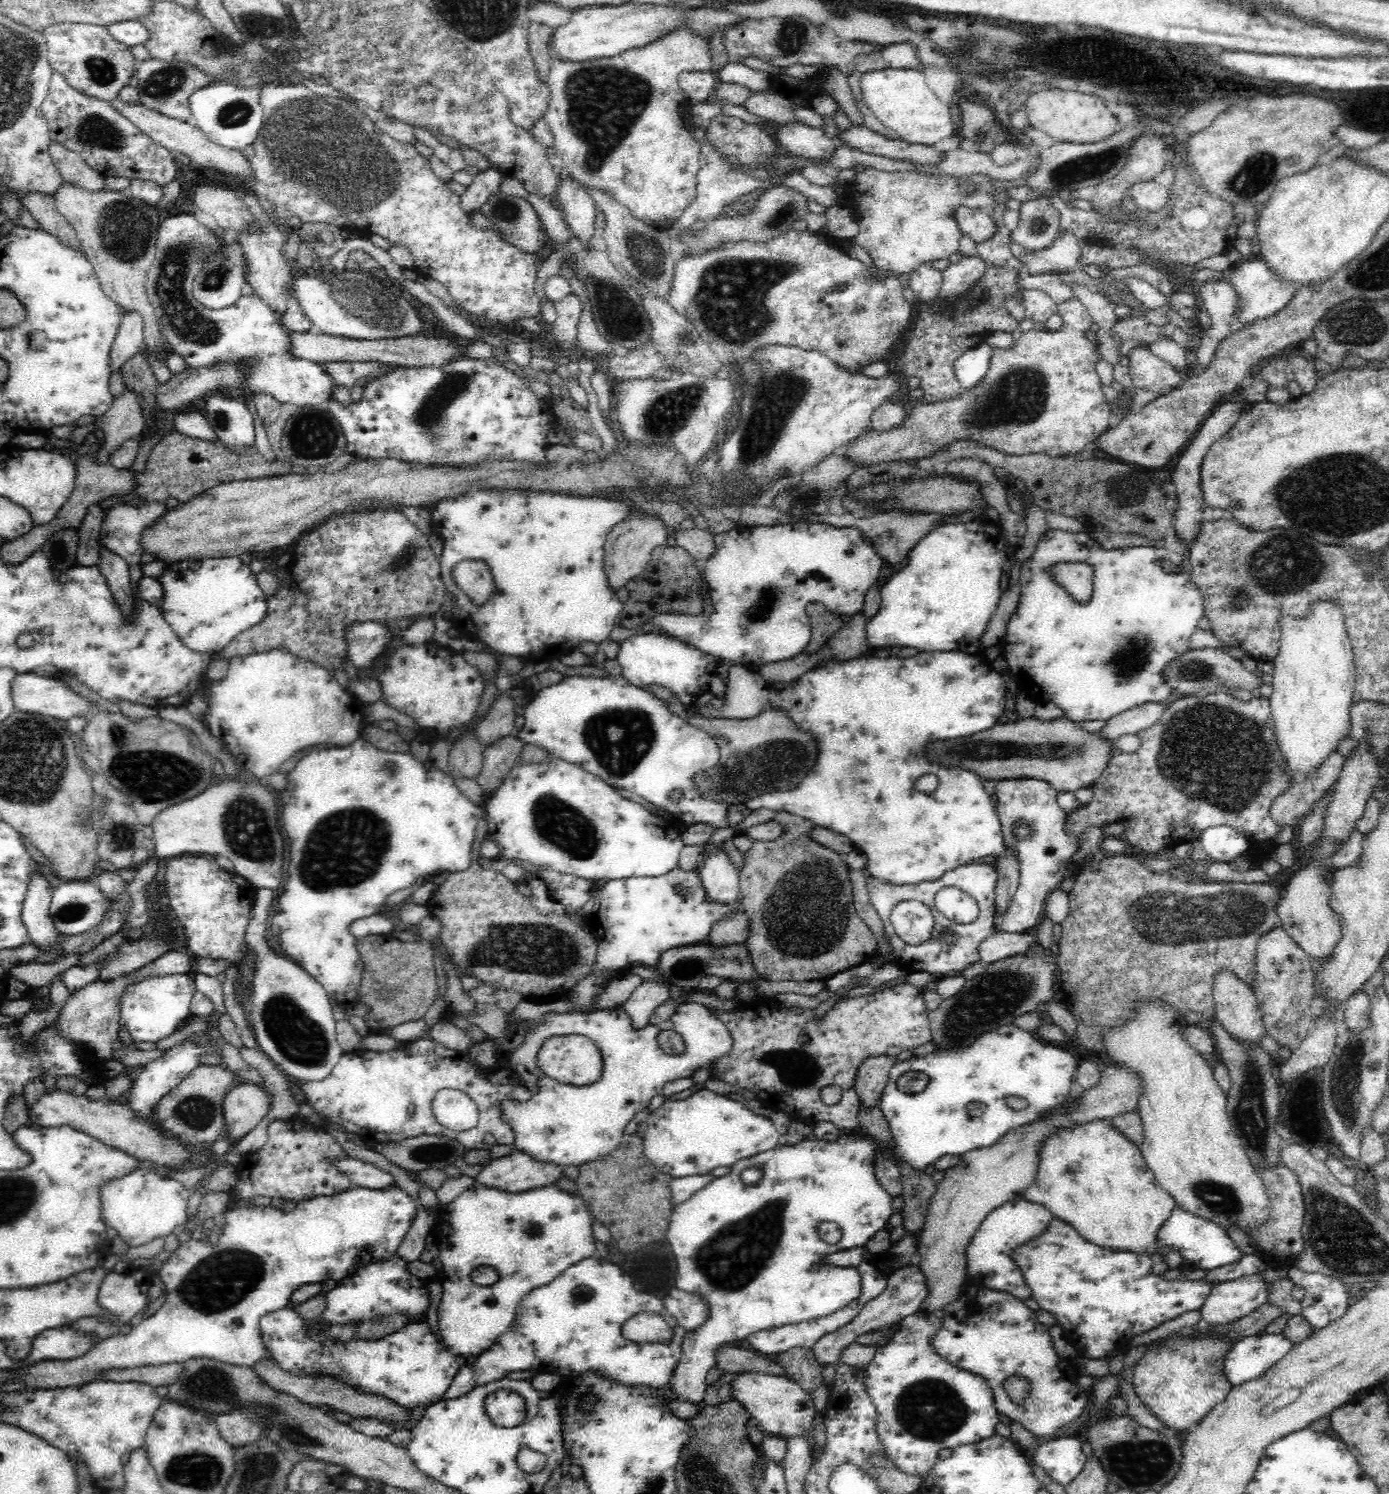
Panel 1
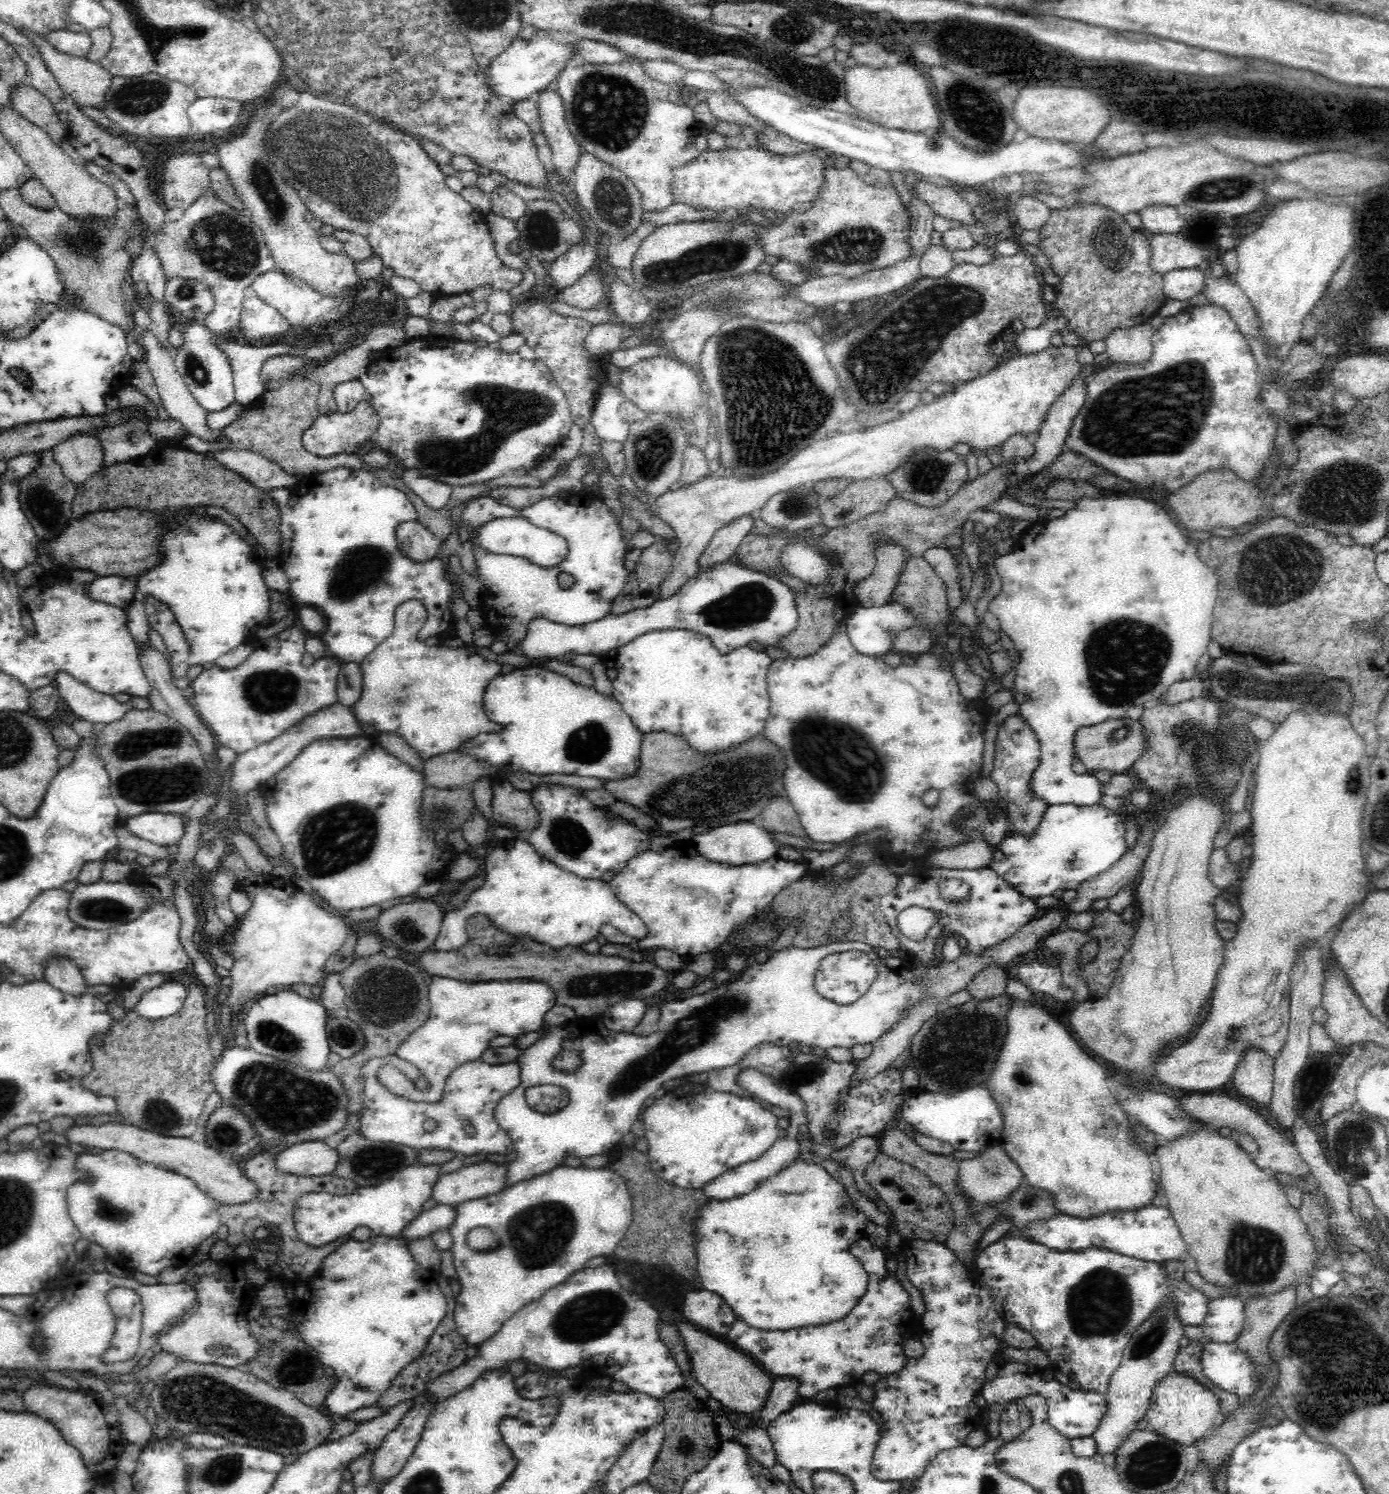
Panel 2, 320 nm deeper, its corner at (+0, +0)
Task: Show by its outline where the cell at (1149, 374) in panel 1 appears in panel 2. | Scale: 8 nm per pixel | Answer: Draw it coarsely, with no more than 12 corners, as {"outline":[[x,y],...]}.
{"outline":[[1153,327],[1115,328],[1109,363],[1139,365],[1153,352]]}

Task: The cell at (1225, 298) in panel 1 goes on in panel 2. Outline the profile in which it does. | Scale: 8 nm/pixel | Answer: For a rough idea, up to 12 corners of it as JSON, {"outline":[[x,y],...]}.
{"outline":[[1187,268],[1163,274],[1168,299],[1203,292],[1204,273]]}

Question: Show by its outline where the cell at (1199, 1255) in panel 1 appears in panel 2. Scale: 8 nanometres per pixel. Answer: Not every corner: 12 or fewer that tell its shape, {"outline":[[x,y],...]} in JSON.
{"outline":[[1167,1206],[1061,1213],[1021,1234],[1055,1251],[1092,1246],[1190,1264]]}

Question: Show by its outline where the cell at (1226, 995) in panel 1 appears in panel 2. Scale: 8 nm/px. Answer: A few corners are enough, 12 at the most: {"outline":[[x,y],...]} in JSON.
{"outline":[[1246,1048],[1236,1090],[1262,1106],[1274,1091],[1271,1055]]}

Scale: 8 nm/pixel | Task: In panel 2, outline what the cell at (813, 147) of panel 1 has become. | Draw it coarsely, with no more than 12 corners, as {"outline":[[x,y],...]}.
{"outline":[[694,91],[718,121],[767,128],[724,92]]}

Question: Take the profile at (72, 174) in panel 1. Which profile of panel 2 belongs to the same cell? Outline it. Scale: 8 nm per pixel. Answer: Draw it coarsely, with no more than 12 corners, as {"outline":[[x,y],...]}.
{"outline":[[29,82],[10,92],[11,108],[60,145],[65,128],[49,98]]}

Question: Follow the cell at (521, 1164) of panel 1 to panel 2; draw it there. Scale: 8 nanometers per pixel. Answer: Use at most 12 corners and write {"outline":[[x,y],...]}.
{"outline":[[481,1161],[440,1174],[431,1197],[456,1206],[504,1189],[506,1165]]}

